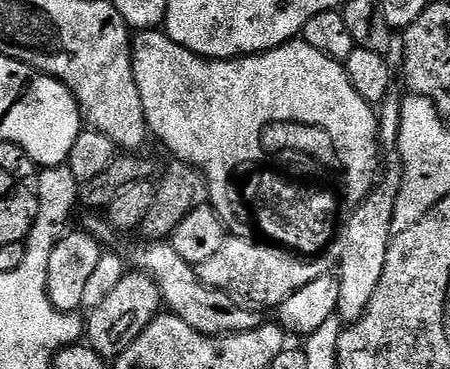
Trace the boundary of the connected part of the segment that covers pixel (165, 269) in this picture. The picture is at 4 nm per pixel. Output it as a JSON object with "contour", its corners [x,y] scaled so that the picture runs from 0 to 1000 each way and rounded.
{"contour":[[[324,656],[298,694],[296,724],[322,737],[344,764],[360,799],[360,821],[384,854],[396,856],[427,894],[456,911],[511,911],[518,900],[569,894],[587,873],[587,856],[527,824],[509,799],[509,789],[489,780],[464,780],[440,751],[433,718],[413,715],[400,688],[391,688],[384,659]]]}

